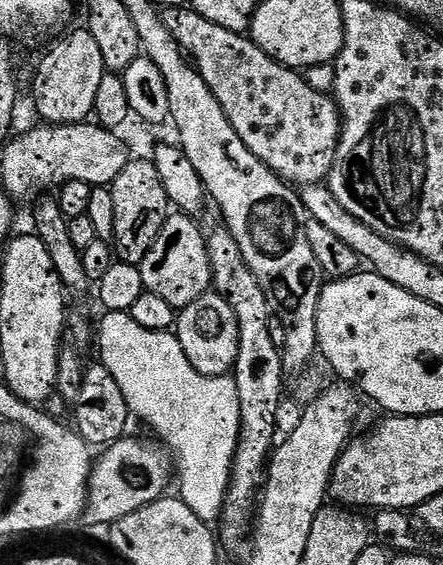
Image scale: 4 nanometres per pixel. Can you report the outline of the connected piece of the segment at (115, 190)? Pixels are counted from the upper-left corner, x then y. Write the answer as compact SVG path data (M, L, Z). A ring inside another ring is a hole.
M130 159L127 167L123 167L113 180L111 200L115 202L115 235L111 244L116 260L123 265L139 267L147 251L151 251L155 239L159 239L159 231L163 231L163 223L171 212L167 191L163 191L163 182L159 179L159 171L155 171L155 163L151 159Z

